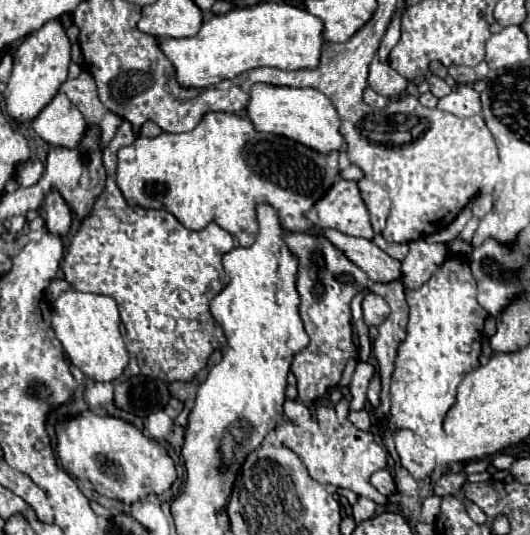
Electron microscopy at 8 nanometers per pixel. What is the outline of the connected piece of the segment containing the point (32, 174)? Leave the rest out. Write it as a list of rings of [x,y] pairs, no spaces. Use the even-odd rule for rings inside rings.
[[[40,160],[36,162],[30,162],[30,164],[24,164],[18,172],[18,182],[20,186],[32,186],[40,180],[40,176],[44,174],[44,164]]]

